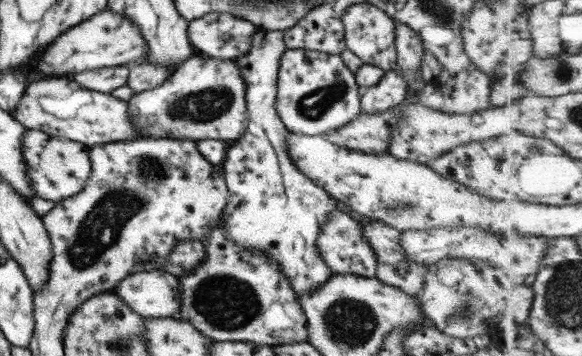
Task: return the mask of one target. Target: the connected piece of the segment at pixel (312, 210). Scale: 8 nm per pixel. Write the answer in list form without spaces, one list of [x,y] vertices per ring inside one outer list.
[[[258,27],[252,36],[253,47],[234,59],[246,81],[245,101],[249,124],[244,135],[230,143],[226,159],[220,164],[230,192],[228,204],[223,210],[222,224],[228,240],[246,250],[261,252],[279,265],[282,274],[290,280],[295,294],[301,296],[310,295],[335,275],[323,262],[316,240],[330,214],[345,208],[310,177],[302,174],[288,157],[285,140],[290,132],[275,107],[278,71],[287,49],[282,35],[282,30],[270,31]]]

